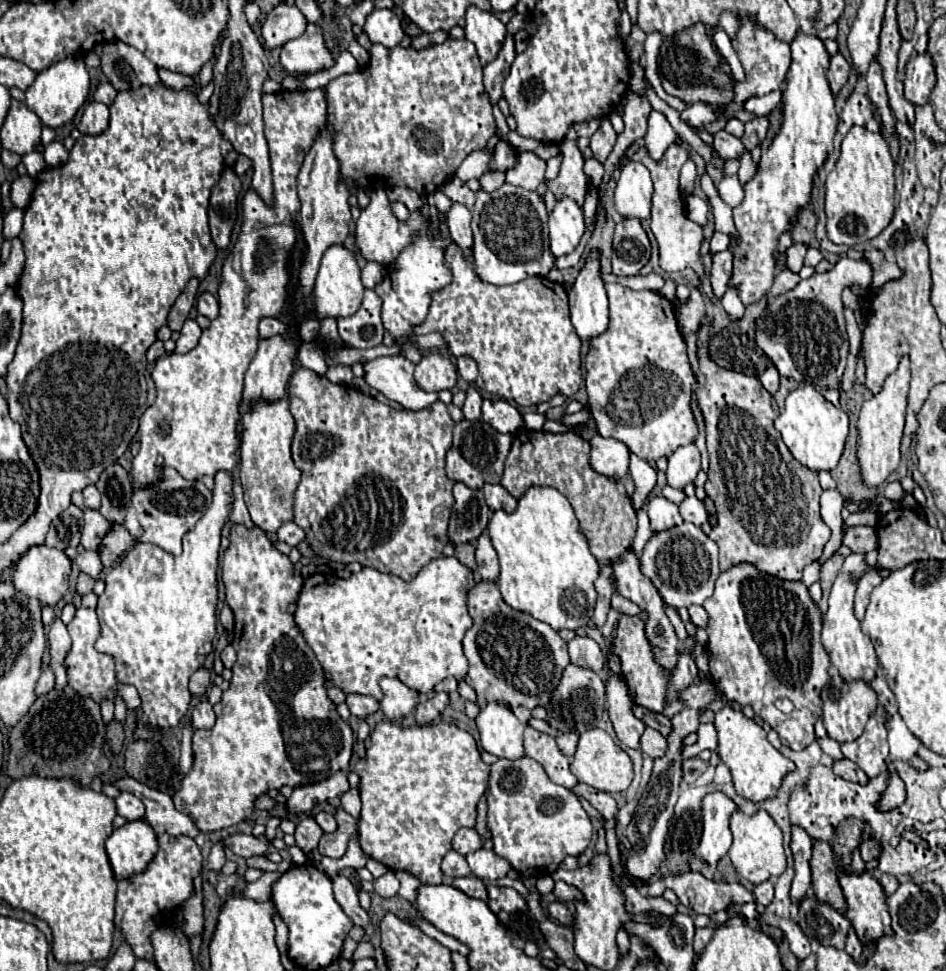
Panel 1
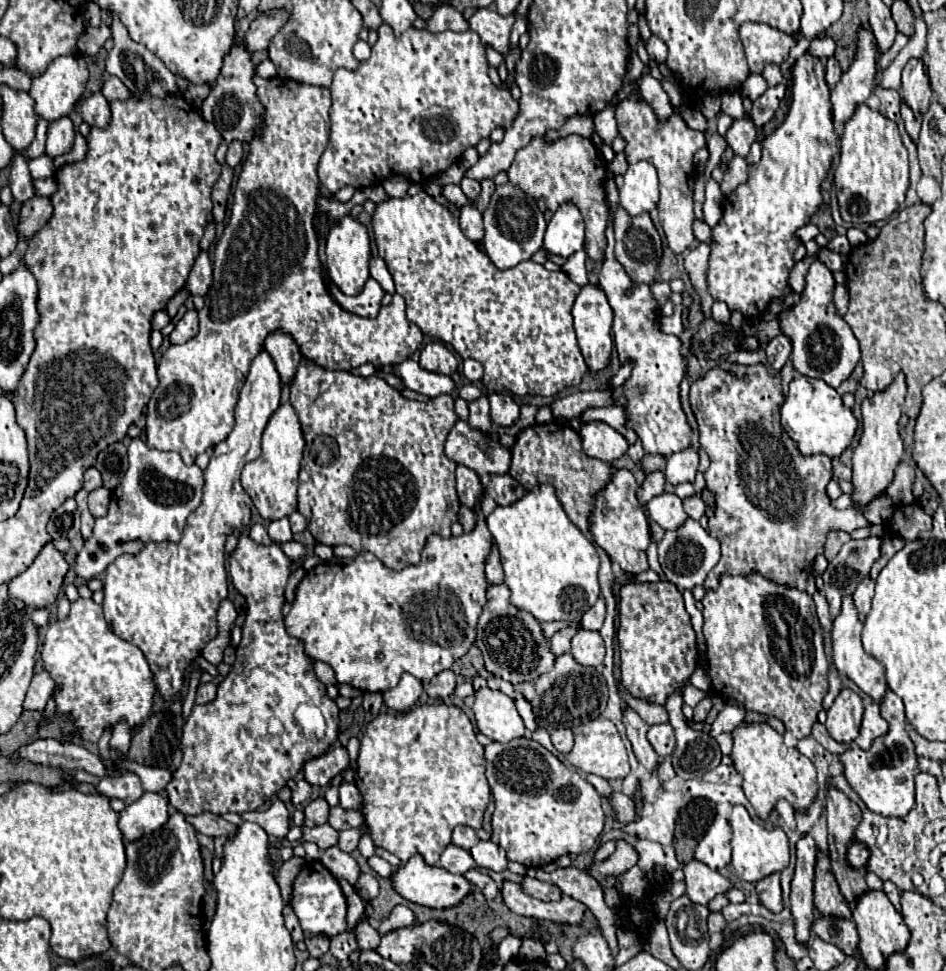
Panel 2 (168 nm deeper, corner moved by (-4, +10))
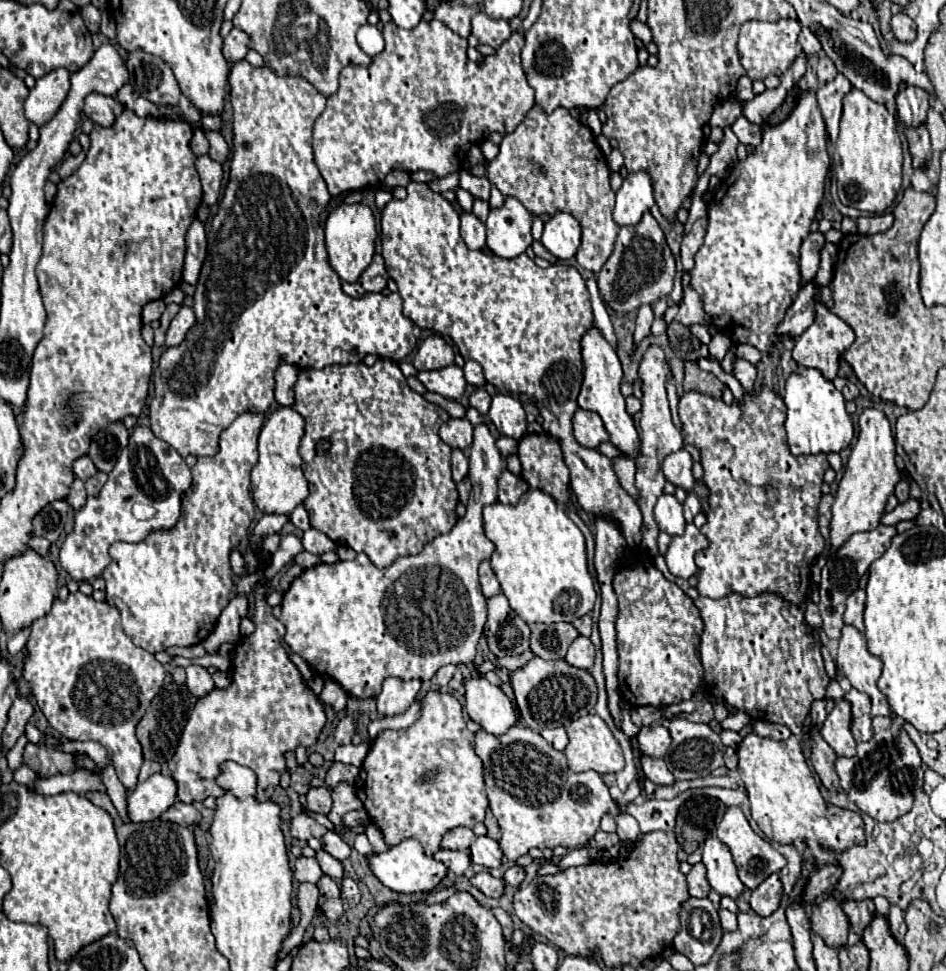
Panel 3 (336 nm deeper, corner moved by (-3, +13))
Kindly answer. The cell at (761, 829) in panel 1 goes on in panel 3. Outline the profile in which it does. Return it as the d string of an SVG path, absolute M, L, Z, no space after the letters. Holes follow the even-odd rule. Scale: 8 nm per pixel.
M729 807L727 813L723 815L719 827L717 827L717 839L729 847L733 863L737 865L739 871L739 879L743 881L743 885L747 889L755 889L757 885L761 885L761 881L765 881L769 875L781 871L785 867L785 857L765 839L761 839L749 825L747 817L743 815L743 811L739 807Z

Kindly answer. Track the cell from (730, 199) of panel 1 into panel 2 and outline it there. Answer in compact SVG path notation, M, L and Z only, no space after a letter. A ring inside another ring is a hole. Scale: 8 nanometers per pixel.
M734 156L732 162L728 164L724 180L720 182L720 188L722 188L724 196L730 196L740 184L746 182L746 170L748 170L746 160L742 156Z

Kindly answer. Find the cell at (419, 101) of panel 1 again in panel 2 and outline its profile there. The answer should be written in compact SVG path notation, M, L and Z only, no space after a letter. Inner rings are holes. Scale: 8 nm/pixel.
M382 24L378 28L378 42L372 46L372 56L364 62L360 62L360 66L356 70L346 70L346 68L338 68L338 72L334 72L334 80L330 86L332 92L332 110L330 110L330 142L318 162L318 176L320 182L326 190L330 192L338 192L344 186L354 186L358 190L376 184L378 182L378 174L380 176L390 176L390 174L400 174L406 180L410 180L412 184L424 186L426 182L434 180L438 174L442 174L444 170L448 170L452 164L456 164L462 156L462 152L468 146L476 146L482 138L488 138L490 132L494 128L510 128L512 120L518 114L518 102L510 96L510 92L506 90L506 86L502 84L500 88L496 88L492 84L492 80L488 78L488 62L486 62L486 52L484 46L478 38L476 32L466 30L466 32L440 32L440 34L432 34L428 30L416 30L416 28L408 28L404 34L400 34L398 38L392 34L392 28Z

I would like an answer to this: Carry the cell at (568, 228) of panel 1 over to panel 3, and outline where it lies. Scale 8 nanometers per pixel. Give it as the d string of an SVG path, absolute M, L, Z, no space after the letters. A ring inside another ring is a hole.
M557 213L545 223L541 243L559 261L567 261L581 245L581 227L569 213Z

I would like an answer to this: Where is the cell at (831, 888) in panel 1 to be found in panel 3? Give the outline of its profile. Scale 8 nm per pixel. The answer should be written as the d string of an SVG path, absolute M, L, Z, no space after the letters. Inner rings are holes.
M833 897L821 899L813 903L811 915L811 929L833 949L841 949L847 943L849 935L849 919L843 913L841 905L833 901Z

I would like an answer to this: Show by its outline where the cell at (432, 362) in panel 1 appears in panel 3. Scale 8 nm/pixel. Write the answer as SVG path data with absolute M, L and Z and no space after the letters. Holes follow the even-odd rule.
M431 335L419 345L419 349L415 353L415 359L413 359L413 365L419 371L443 369L443 367L453 363L453 355L455 355L453 347L447 345L443 337Z

